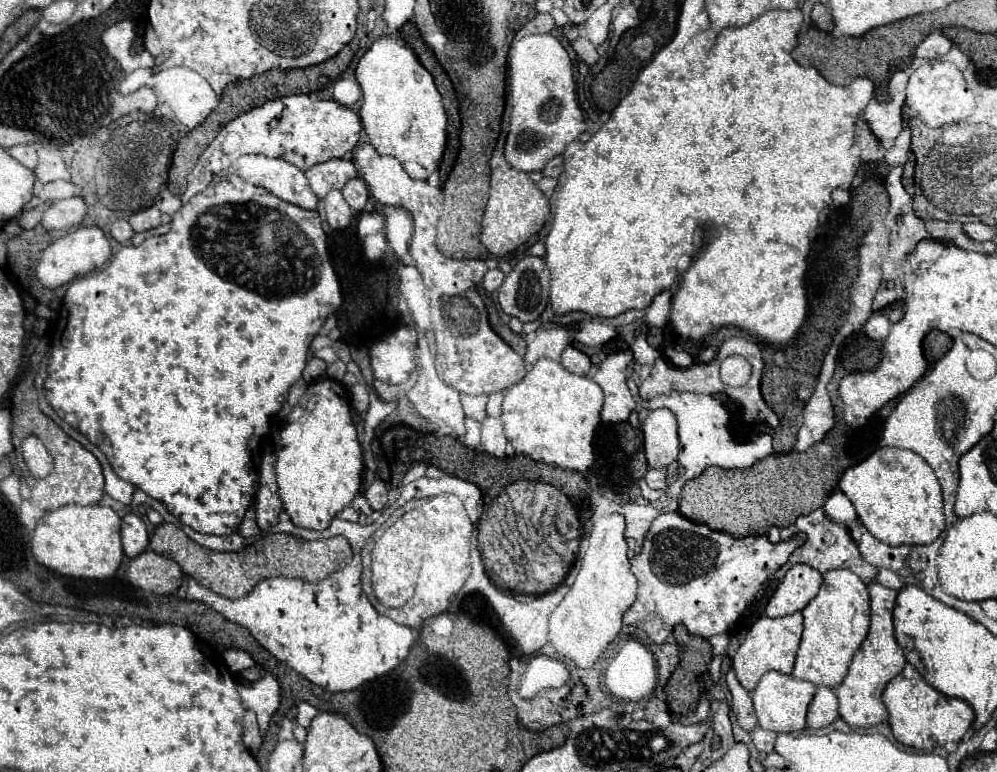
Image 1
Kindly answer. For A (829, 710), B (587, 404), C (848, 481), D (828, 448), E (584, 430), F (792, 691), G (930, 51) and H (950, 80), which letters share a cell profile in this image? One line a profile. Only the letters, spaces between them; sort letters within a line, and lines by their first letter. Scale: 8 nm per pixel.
A
B E
C
D
F
G
H

